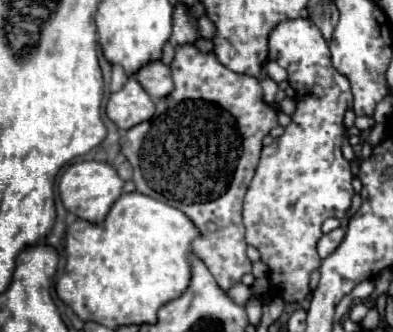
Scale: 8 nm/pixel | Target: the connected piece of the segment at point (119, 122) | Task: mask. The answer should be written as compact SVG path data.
M129 78L119 92L111 94L105 110L119 130L129 130L149 120L155 114L155 104L141 84L135 78Z

